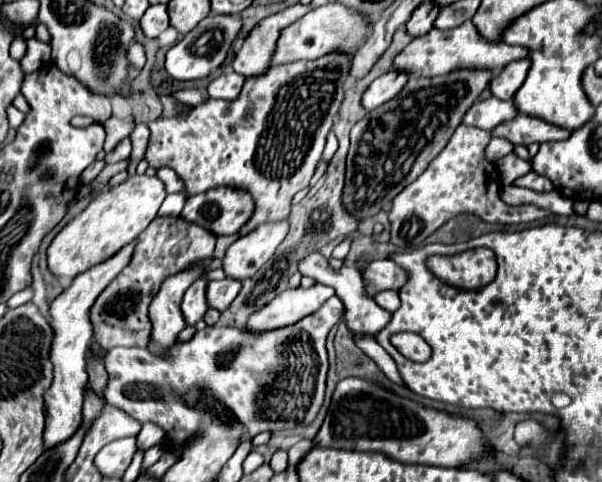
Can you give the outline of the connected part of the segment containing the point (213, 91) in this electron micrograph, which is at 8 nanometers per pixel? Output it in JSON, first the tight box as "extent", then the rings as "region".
{"extent":[207,72,245,102],"region":[[[225,72],[225,74],[217,76],[209,84],[207,92],[209,92],[211,98],[219,98],[219,100],[229,100],[231,102],[231,100],[235,100],[241,94],[243,84],[245,84],[243,76],[239,76],[235,72]]]}

